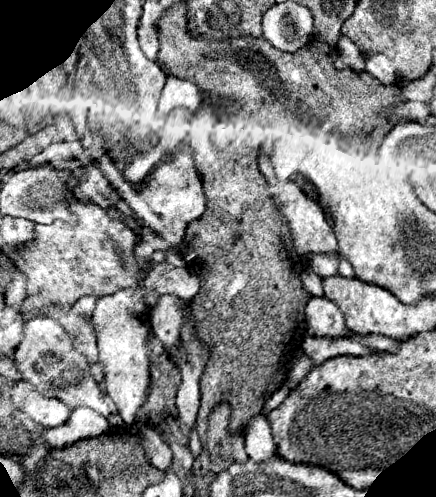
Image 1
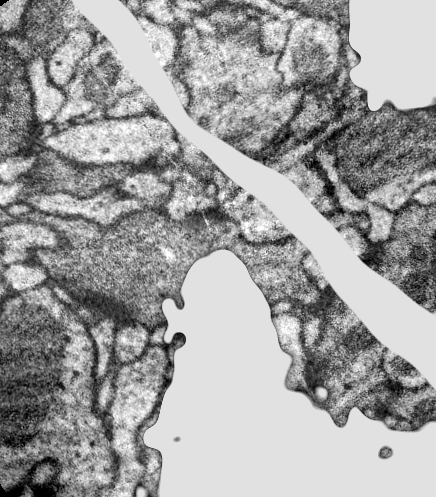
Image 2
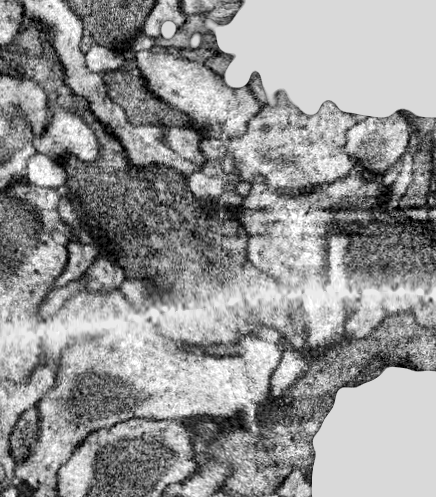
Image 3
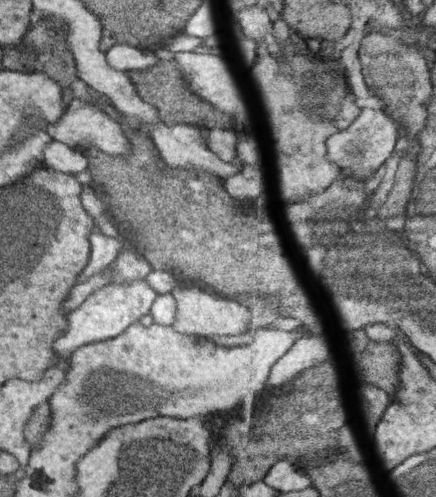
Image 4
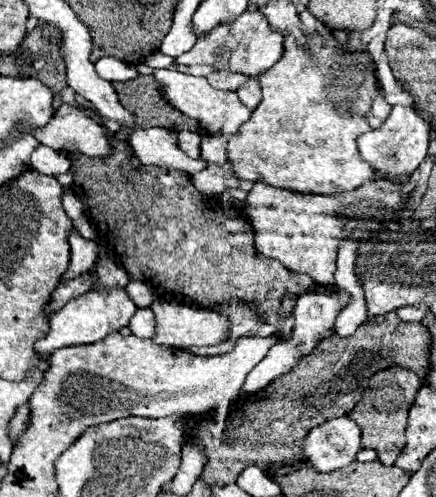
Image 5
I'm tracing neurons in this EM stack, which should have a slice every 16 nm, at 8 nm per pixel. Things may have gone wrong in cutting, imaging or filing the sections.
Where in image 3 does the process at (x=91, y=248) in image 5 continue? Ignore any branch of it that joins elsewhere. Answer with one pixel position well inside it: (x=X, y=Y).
(x=81, y=256)

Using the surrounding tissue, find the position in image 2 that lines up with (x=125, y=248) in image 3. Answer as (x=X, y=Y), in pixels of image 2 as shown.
(x=136, y=304)

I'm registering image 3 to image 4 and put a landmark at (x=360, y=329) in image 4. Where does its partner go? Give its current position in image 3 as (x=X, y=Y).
(x=409, y=313)

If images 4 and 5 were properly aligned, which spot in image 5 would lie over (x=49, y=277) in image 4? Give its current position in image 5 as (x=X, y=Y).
(x=30, y=279)

